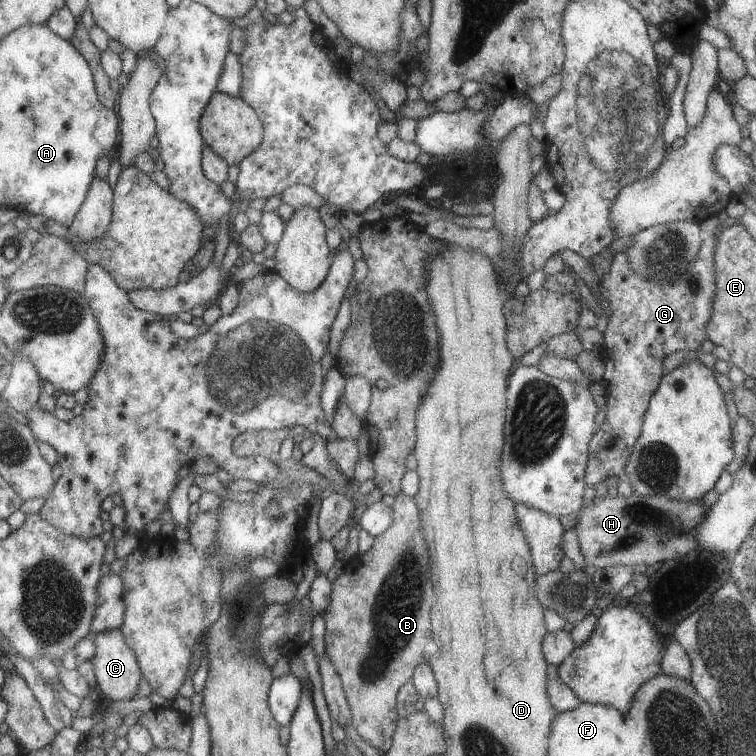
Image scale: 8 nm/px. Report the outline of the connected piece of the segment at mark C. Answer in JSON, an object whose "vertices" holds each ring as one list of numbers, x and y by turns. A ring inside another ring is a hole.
{"vertices":[[119,629,97,632,88,637,94,646,94,654,90,661,94,666,95,681,97,682,96,692,99,696,107,697,112,701,138,698,136,692,142,674,133,650,125,644]]}

